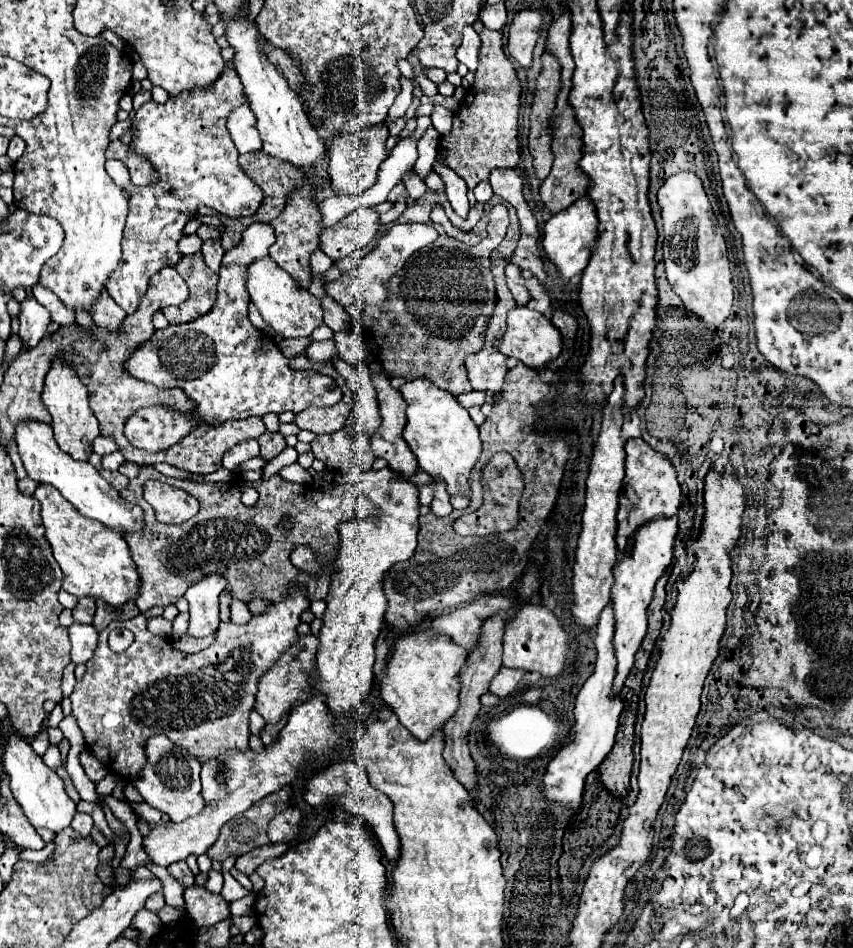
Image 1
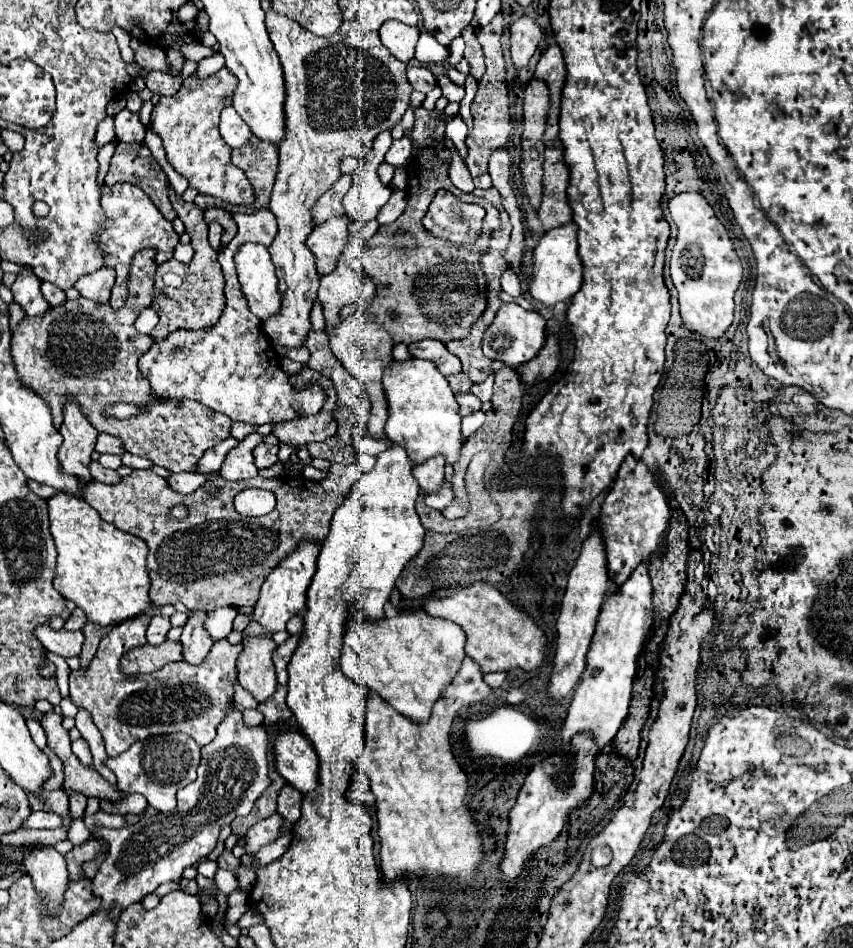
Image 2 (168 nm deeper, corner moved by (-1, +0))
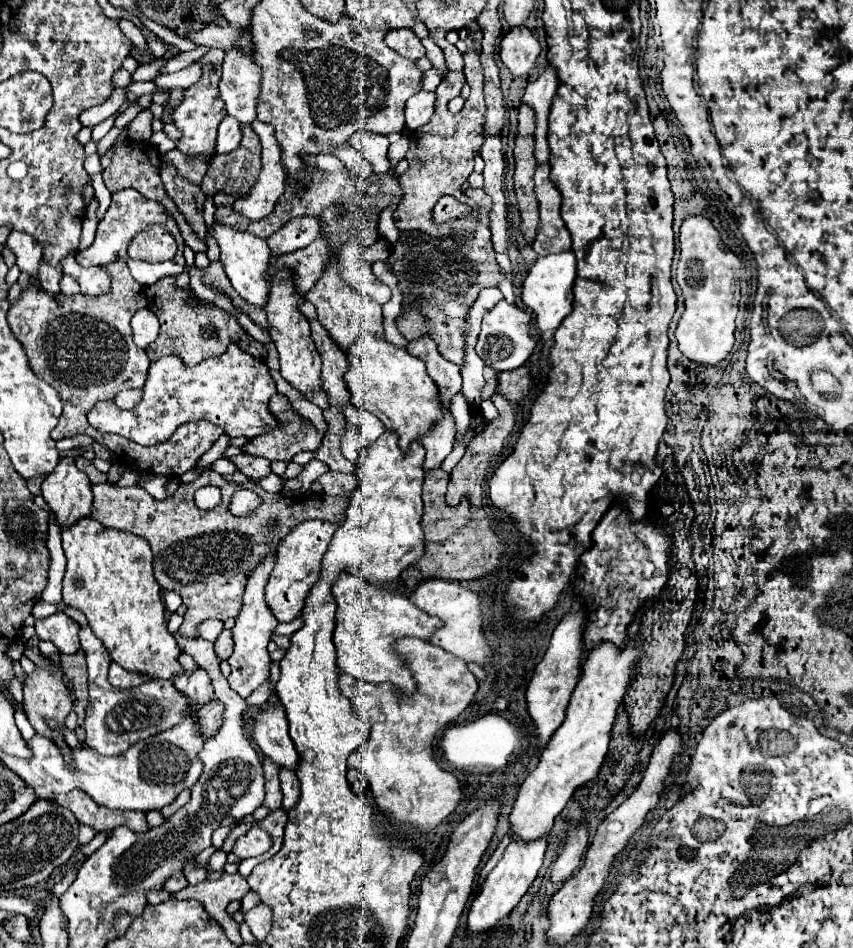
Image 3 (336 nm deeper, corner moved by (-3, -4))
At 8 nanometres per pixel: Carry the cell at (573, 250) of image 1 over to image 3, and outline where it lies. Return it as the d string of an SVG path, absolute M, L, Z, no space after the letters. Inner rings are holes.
M560 252L560 254L550 254L544 258L538 258L532 270L528 272L524 284L522 284L522 302L526 308L534 312L534 326L540 334L548 330L556 330L562 320L570 314L572 310L572 284L576 276L576 258L574 252Z

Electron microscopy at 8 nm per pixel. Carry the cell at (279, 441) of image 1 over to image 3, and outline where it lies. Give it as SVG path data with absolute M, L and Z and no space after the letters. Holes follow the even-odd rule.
M238 454L238 456L232 456L230 462L236 466L238 472L242 472L244 476L248 476L252 480L260 480L260 478L270 474L270 462L266 458L256 458L250 454Z

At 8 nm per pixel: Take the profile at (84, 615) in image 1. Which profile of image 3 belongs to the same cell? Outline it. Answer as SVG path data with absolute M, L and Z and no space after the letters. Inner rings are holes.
M62 610L44 620L36 620L34 630L40 640L50 640L60 650L60 654L76 654L80 650L78 642L80 626L72 618L68 618Z

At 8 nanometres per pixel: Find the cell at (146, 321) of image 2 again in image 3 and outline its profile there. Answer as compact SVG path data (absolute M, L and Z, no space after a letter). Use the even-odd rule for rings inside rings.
M142 308L134 314L132 332L134 332L134 344L138 348L148 348L152 340L158 338L158 330L160 330L158 318L148 308Z

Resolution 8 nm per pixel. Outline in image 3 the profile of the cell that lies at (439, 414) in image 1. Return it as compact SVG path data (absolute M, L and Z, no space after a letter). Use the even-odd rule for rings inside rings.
M362 332L348 350L348 372L344 376L346 388L352 396L352 404L378 416L386 430L400 436L400 448L410 450L410 442L422 438L432 424L440 418L436 402L436 382L428 376L420 358L408 354L406 348L394 346L384 338L376 338L370 332Z

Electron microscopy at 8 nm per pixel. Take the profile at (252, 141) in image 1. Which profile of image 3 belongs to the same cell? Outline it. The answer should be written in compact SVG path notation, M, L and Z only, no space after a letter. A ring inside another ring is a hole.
M226 116L218 126L218 138L216 138L216 154L226 154L238 148L240 144L240 124L232 116Z

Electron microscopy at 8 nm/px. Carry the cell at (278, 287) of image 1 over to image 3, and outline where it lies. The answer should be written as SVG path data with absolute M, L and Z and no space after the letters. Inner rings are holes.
M214 224L208 232L218 242L220 262L224 266L224 272L226 272L228 280L232 282L232 288L244 300L248 300L250 304L264 306L266 300L268 300L268 294L270 294L270 286L264 280L264 274L266 274L266 268L268 268L268 262L270 262L270 250L266 246L266 240L262 240L262 238L250 234L250 232L234 230L234 228L226 226L226 224Z

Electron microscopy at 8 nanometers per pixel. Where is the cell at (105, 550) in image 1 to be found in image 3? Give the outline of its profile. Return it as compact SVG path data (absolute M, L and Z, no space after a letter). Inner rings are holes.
M82 518L72 528L62 530L62 548L68 560L62 580L62 600L86 616L90 628L102 640L112 662L120 664L124 670L138 672L148 680L172 680L182 676L182 666L178 662L180 648L176 638L166 630L166 608L160 596L160 584L152 572L152 550L148 542L128 532L104 528L92 518Z

